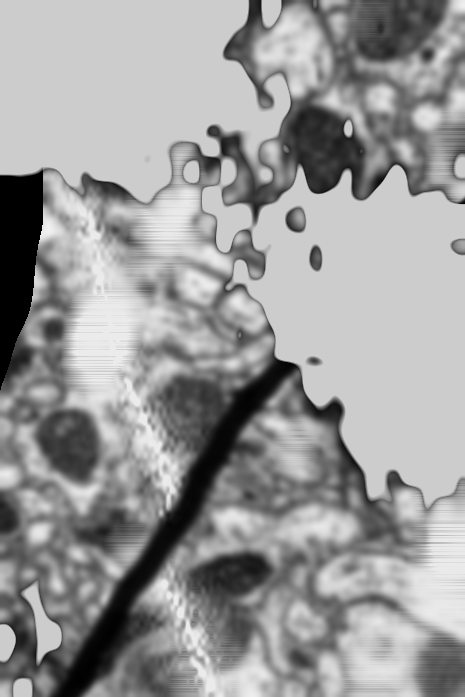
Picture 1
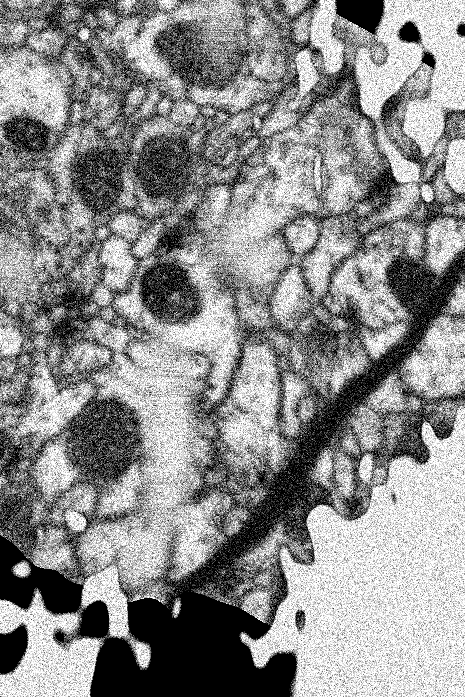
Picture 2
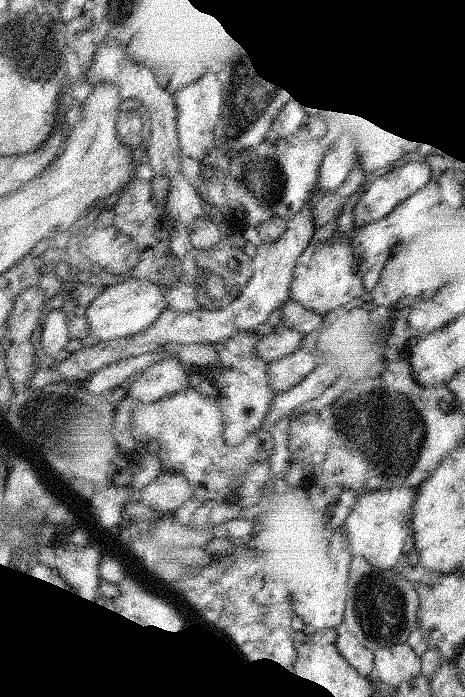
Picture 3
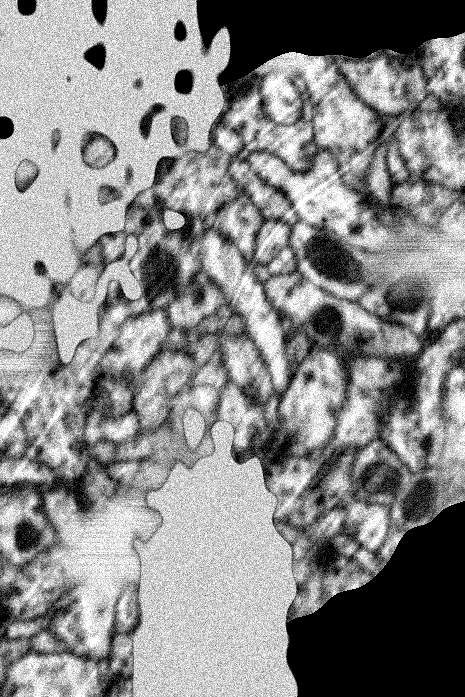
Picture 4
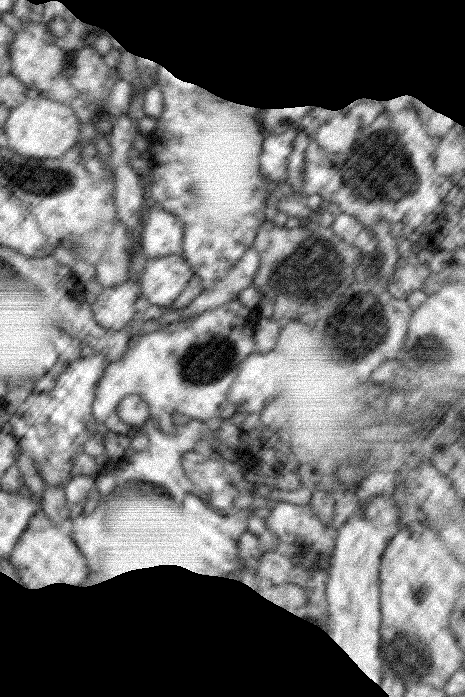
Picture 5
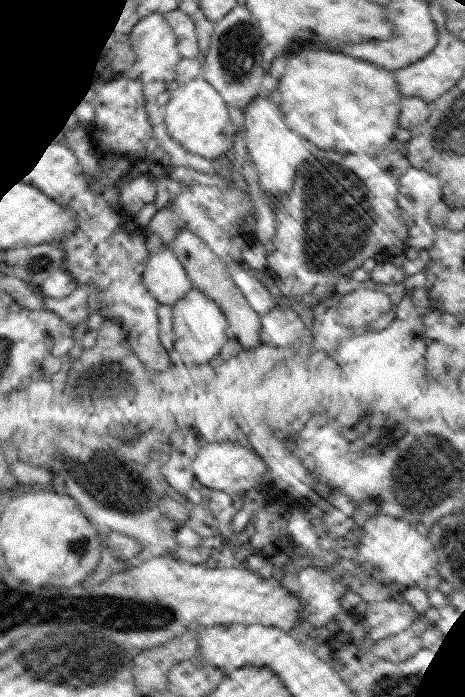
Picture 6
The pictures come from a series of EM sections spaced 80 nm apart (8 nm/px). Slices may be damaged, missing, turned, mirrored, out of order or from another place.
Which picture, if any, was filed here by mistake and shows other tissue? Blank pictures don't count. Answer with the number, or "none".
4

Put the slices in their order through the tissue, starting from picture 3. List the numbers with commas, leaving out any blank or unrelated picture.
3, 6, 1, 5, 2

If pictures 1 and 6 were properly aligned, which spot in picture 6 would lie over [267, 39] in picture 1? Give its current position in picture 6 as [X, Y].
[304, 79]

